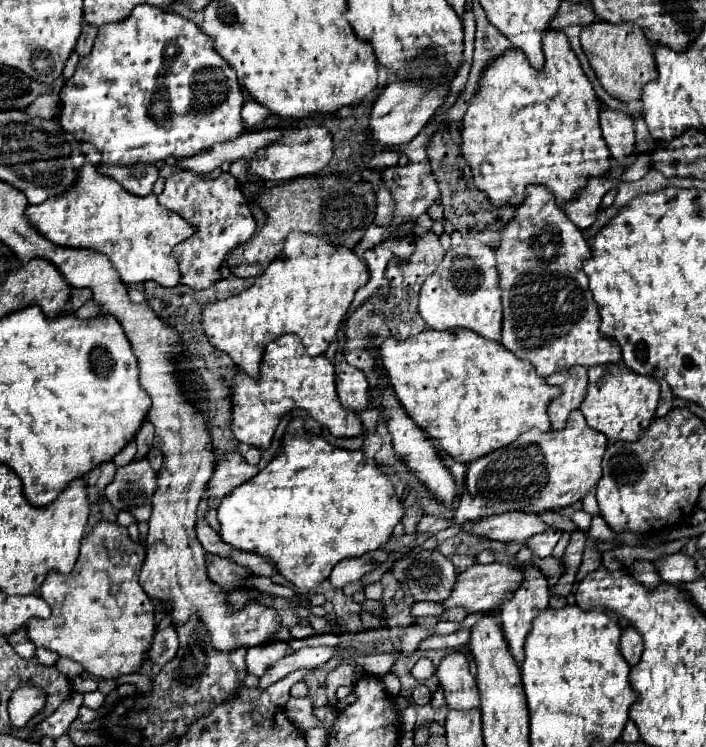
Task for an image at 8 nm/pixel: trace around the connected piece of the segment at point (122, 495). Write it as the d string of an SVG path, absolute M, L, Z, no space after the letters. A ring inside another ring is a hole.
M148 459L132 461L126 467L118 467L114 481L106 487L108 501L118 511L128 511L134 519L148 521L152 513L152 495L156 491L156 471Z

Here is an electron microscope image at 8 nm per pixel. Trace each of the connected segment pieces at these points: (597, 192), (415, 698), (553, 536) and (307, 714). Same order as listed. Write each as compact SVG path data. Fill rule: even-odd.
M590 179L588 187L582 189L580 197L576 197L574 201L570 201L570 205L564 205L564 211L568 215L568 219L580 229L590 229L596 221L598 215L598 207L600 201L604 197L604 193L612 187L612 183L608 179Z
M418 683L410 693L410 703L414 703L414 705L426 705L426 703L430 703L430 699L432 699L432 693L424 683Z
M546 529L544 533L538 533L538 535L530 537L530 539L526 541L526 547L528 547L528 549L530 549L530 551L536 555L536 557L544 559L544 557L552 555L552 549L556 547L556 543L558 543L560 535L562 535L562 531Z
M302 697L302 699L290 699L286 703L286 713L292 719L292 722L300 729L307 731L314 727L324 727L319 725L320 722L313 714L314 705L310 697Z

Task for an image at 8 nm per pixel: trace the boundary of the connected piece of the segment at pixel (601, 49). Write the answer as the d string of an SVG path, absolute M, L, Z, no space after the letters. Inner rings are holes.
M592 23L582 29L580 35L582 49L600 79L602 87L616 99L628 103L634 99L640 99L642 87L650 81L656 81L658 71L656 71L656 61L654 61L654 51L648 39L644 37L642 29L636 23Z

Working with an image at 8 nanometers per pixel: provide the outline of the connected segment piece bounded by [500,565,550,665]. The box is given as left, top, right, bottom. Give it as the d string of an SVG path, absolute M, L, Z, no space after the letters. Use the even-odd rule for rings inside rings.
M526 565L526 581L512 599L500 607L502 633L508 649L518 665L524 661L524 641L532 631L532 621L542 609L548 607L550 589L546 577L534 565Z

